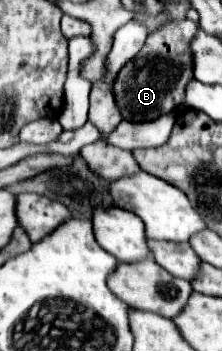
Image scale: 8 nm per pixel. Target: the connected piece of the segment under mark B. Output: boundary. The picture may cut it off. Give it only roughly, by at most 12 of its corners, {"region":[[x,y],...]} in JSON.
{"region":[[198,23],[148,35],[114,85],[124,119],[182,105]]}

